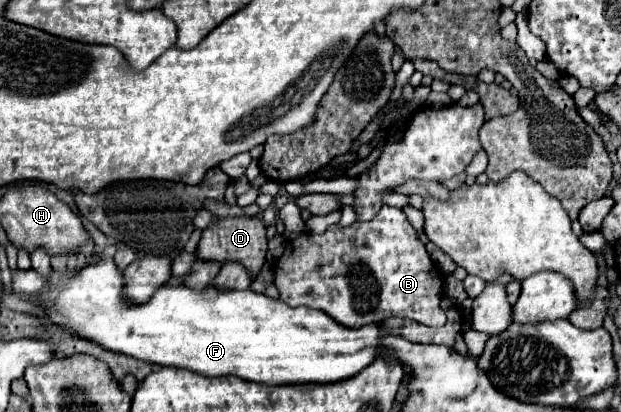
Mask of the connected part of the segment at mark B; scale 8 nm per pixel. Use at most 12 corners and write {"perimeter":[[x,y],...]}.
{"perimeter":[[402,209],[290,241],[290,307],[442,327],[442,275]]}

